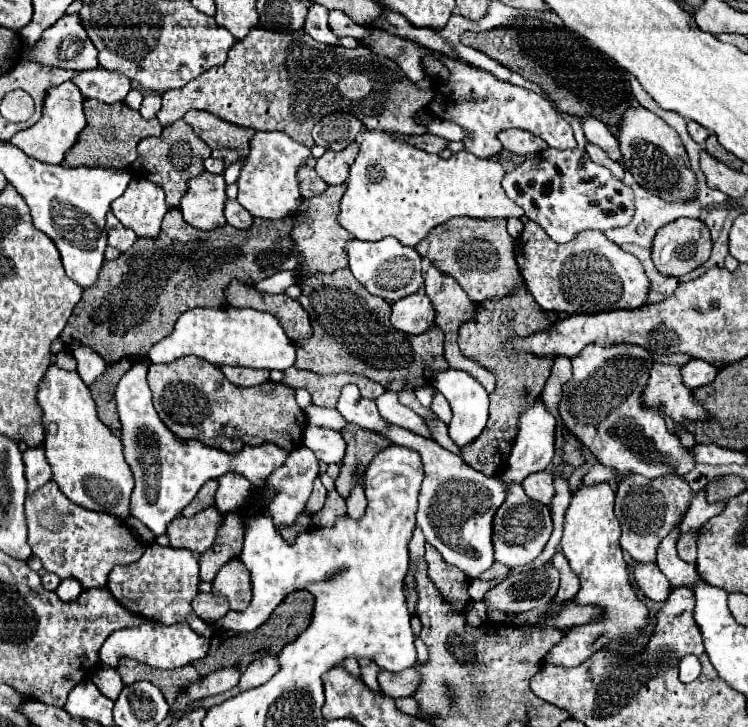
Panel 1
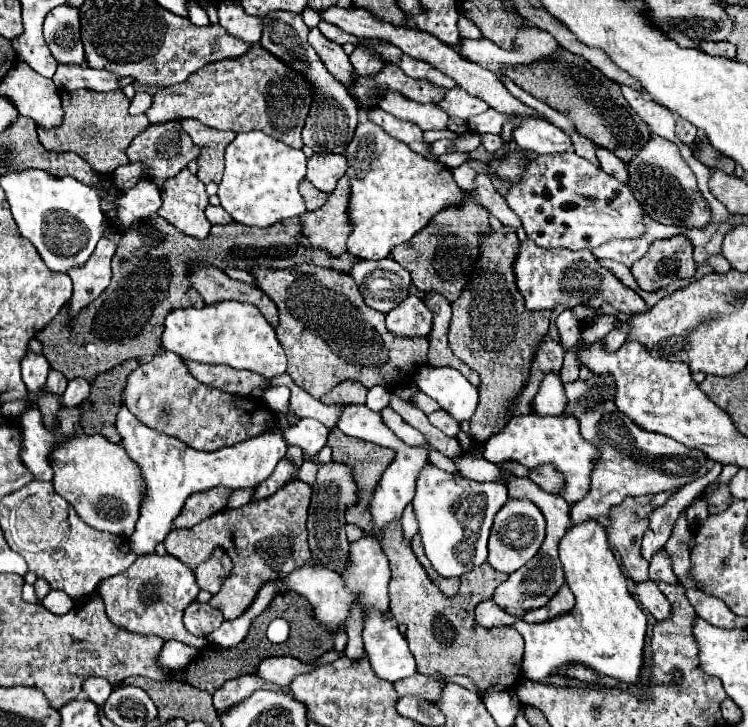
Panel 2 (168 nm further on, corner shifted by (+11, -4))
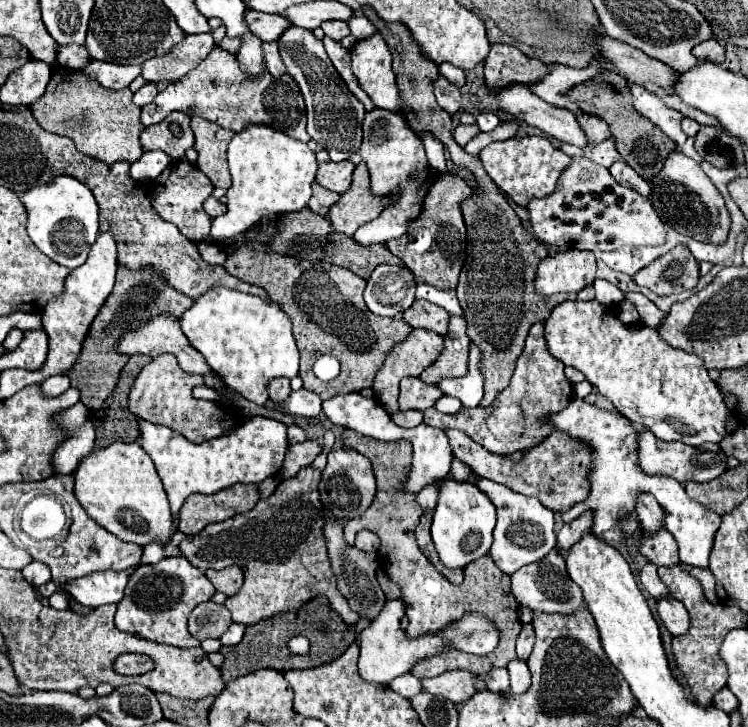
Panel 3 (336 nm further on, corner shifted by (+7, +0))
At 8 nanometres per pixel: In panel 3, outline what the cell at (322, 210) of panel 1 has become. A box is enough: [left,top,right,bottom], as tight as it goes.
[329,161,389,235]

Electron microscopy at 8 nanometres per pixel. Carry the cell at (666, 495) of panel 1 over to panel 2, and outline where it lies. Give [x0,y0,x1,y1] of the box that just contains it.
[607,497,655,583]

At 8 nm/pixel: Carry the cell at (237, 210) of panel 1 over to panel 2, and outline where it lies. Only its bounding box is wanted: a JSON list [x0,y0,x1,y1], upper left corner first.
[205,205,233,225]

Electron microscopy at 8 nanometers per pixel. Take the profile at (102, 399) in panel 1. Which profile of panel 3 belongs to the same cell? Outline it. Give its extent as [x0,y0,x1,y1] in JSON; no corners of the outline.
[91,355,151,449]

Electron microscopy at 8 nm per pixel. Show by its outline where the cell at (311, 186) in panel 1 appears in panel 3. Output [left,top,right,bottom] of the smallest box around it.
[309,185,341,215]

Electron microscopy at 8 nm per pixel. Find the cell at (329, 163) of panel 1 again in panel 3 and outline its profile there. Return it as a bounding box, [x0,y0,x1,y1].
[317,151,355,193]

